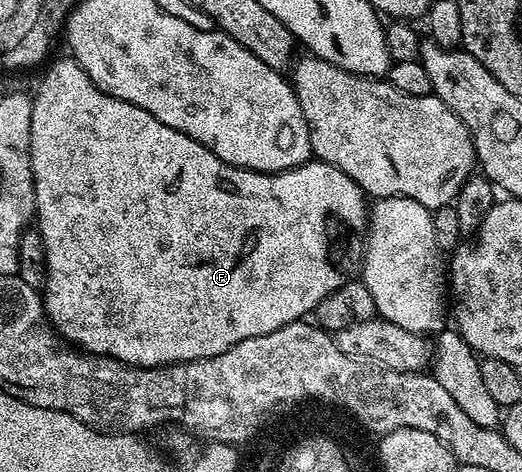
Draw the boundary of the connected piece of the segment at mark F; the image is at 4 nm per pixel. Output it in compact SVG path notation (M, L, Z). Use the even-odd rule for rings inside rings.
M54 59L47 64L48 72L41 77L32 95L30 169L36 198L34 223L40 232L48 270L42 288L44 314L65 344L90 355L108 355L135 367L165 367L167 363L209 359L218 353L226 353L226 349L238 345L238 341L274 333L274 329L282 329L282 325L311 316L327 295L346 282L344 262L348 259L348 238L367 228L370 210L364 192L354 180L346 177L346 173L319 161L271 173L248 171L245 167L223 163L206 149L206 145L198 145L194 137L186 137L186 133L162 125L162 121L146 113L146 109L138 109L138 105L130 105L130 101L110 97L110 93L98 89L75 59Z

